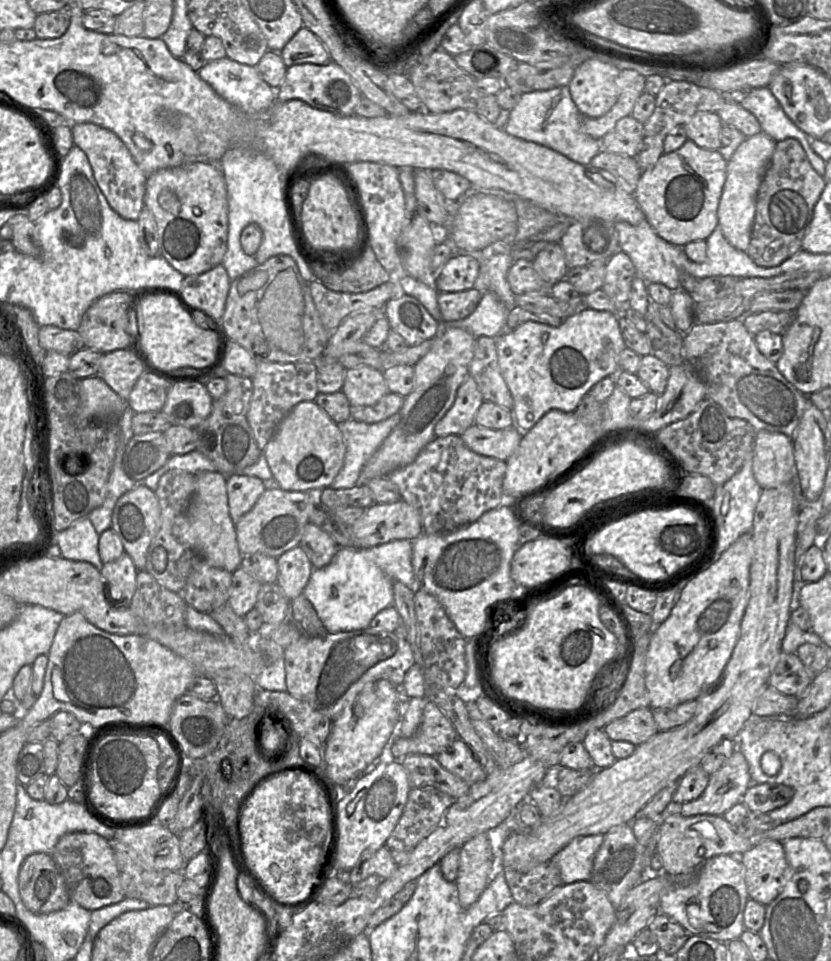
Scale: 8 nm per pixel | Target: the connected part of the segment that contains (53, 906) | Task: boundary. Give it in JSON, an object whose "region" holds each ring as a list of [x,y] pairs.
{"region":[[[35,853],[24,860],[18,888],[24,905],[35,914],[62,910],[71,901],[64,877],[48,853]]]}

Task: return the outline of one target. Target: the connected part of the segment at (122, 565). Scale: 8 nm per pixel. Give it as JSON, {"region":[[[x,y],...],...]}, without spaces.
{"region":[[[124,552],[118,559],[104,564],[100,573],[107,598],[118,607],[129,607],[138,573],[131,557]]]}

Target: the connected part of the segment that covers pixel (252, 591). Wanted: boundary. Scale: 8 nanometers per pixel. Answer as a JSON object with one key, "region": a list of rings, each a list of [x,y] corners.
{"region":[[[239,567],[232,573],[227,604],[238,616],[244,617],[255,607],[261,583]]]}

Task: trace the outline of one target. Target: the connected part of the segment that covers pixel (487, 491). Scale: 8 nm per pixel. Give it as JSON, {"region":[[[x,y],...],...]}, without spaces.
{"region":[[[452,434],[435,437],[420,451],[413,462],[392,471],[386,477],[398,487],[402,500],[418,511],[423,533],[440,535],[466,527],[485,512],[505,503],[502,483],[506,467],[506,461],[479,455],[466,446],[461,436]]]}

